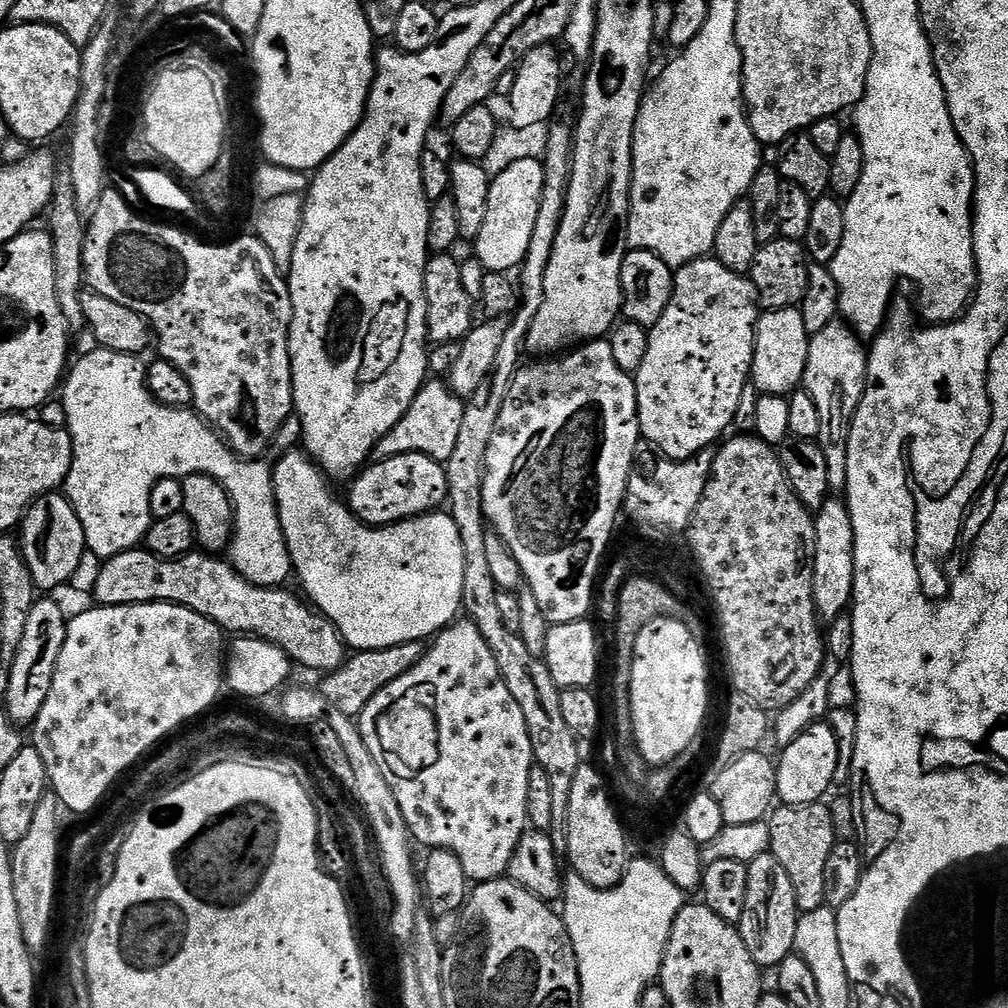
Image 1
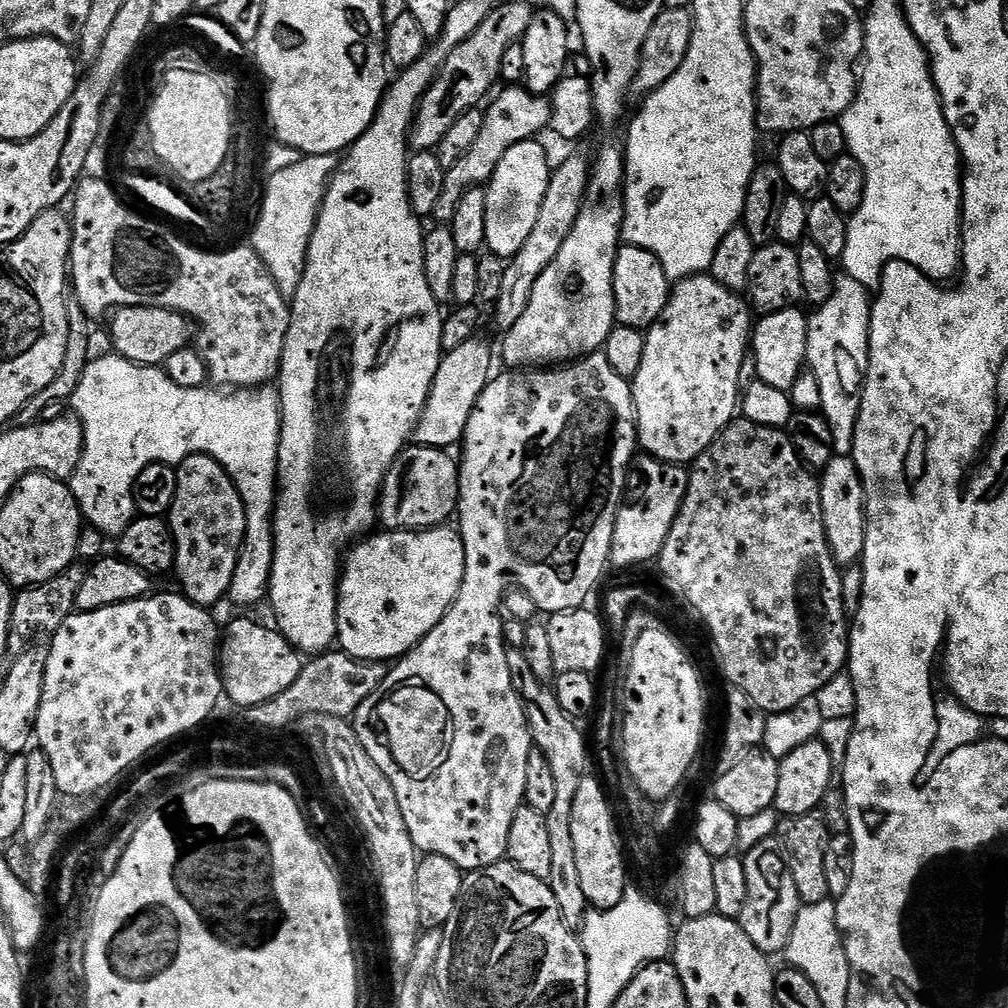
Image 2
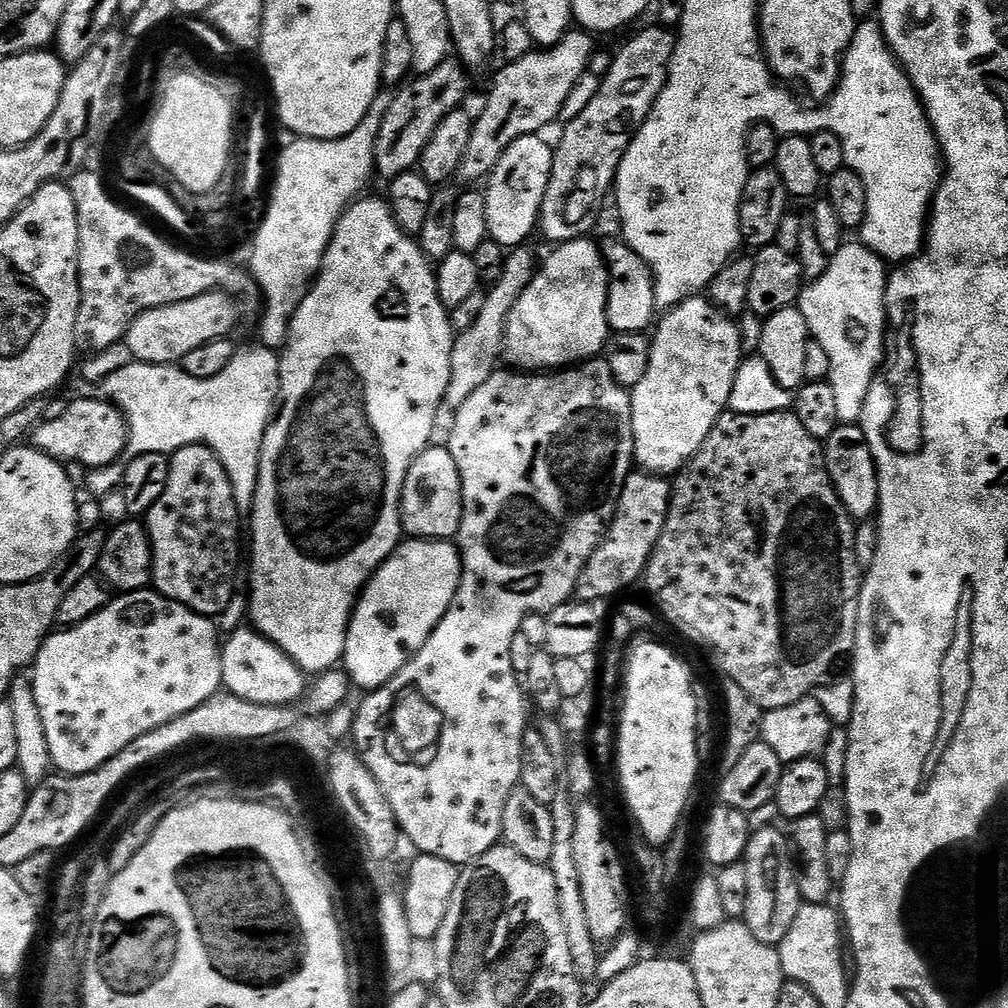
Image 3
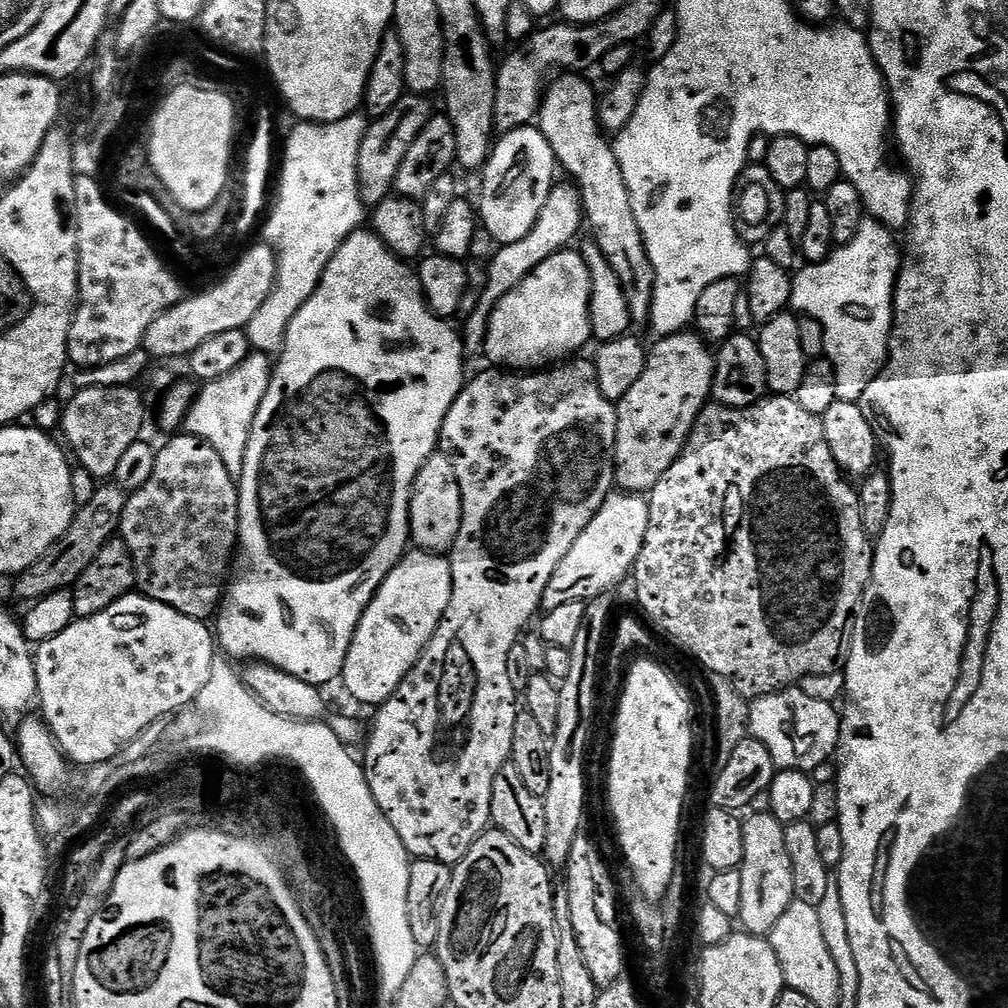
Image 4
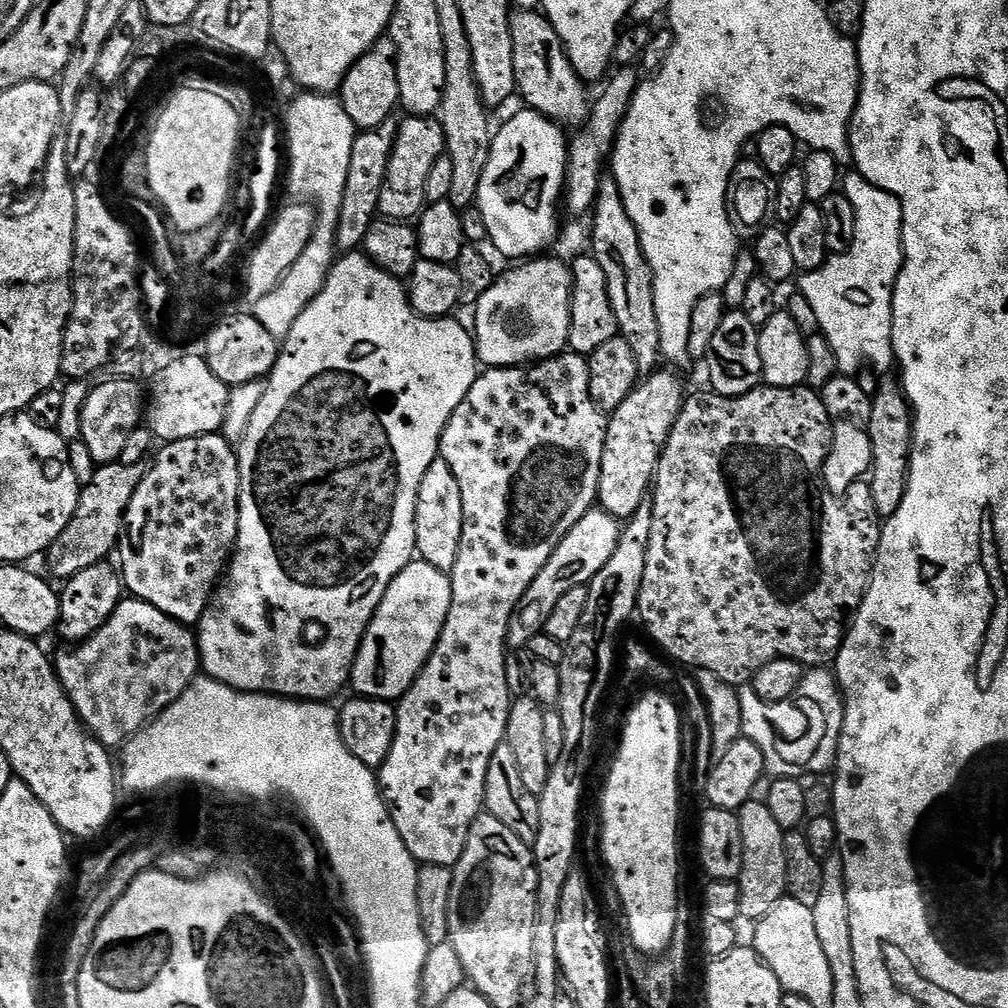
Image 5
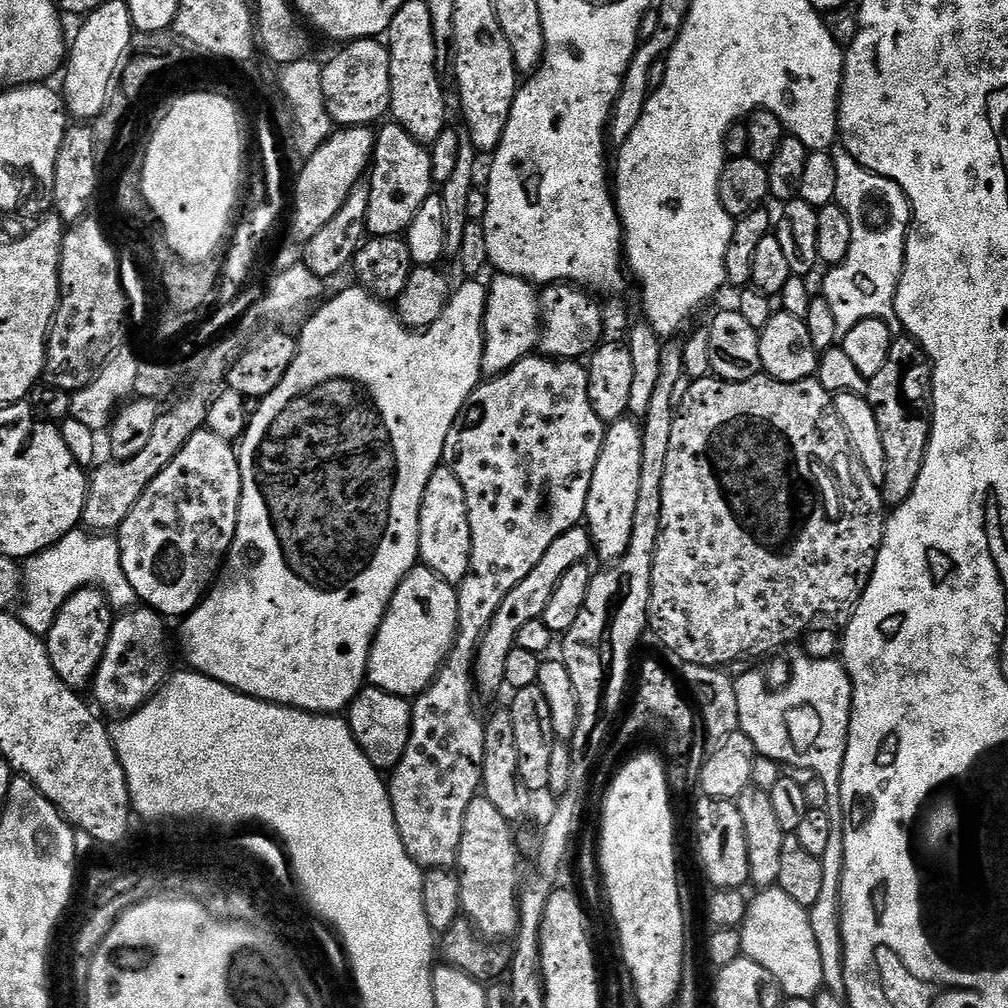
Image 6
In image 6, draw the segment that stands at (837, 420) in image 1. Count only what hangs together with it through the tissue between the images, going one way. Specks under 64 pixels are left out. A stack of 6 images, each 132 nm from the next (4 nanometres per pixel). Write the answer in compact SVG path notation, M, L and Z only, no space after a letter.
M843 146L837 147L832 157L838 169L835 203L840 204L842 210L846 210L846 218L850 218L850 254L841 264L827 269L828 277L824 280L822 298L830 302L830 311L834 313L840 338L863 319L882 319L891 329L899 329L901 322L896 317L896 287L904 269L904 247L908 241L908 230L912 227L912 207L898 182L885 176L875 176L862 167Z

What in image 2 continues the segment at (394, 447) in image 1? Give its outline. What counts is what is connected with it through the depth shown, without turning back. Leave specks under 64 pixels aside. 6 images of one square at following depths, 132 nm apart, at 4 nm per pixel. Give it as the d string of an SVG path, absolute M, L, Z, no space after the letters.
M473 338L457 349L444 352L438 374L434 374L434 382L430 386L428 401L416 423L415 443L425 448L445 450L451 449L451 444L459 445L464 439L466 422L470 422L470 414L493 372L492 348L484 340Z

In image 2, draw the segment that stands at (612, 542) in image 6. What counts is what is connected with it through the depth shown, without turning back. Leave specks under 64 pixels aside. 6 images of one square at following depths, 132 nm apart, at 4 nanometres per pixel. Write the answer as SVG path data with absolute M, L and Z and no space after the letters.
M710 274L687 276L685 280L679 281L671 289L668 301L666 302L666 310L662 310L659 318L655 320L651 328L647 329L644 337L646 350L642 350L642 366L638 366L638 374L630 381L632 385L632 401L636 407L636 435L638 437L638 444L643 451L644 448L648 451L645 453L649 457L655 458L665 464L691 465L692 461L699 458L711 446L714 438L718 438L721 430L732 423L738 412L738 401L742 396L742 389L740 387L742 362L744 361L744 356L750 352L750 337L754 331L754 319L752 320L751 315L753 316L753 313L750 311L745 297L732 292L726 286L722 286Z

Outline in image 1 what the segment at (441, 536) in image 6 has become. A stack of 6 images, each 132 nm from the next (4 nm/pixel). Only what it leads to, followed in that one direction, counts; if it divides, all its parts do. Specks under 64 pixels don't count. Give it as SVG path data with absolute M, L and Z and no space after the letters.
M417 452L369 463L351 484L346 503L352 515L369 526L387 526L411 520L413 516L427 516L429 512L437 511L448 498L444 464Z

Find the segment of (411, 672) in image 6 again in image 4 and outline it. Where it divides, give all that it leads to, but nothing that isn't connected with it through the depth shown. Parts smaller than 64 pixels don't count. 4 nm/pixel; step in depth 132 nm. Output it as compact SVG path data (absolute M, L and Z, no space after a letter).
M412 550L403 560L396 563L396 568L382 582L375 598L362 614L360 624L352 639L350 650L346 654L342 685L360 704L379 706L396 693L398 686L408 676L408 672L419 662L424 648L432 640L438 626L444 621L446 606L452 593L452 565L443 555Z

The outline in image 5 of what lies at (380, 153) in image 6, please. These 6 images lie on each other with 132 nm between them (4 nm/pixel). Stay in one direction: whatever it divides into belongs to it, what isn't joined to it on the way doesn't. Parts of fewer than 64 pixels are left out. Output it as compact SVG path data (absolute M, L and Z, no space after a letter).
M405 115L390 154L390 166L386 166L386 178L382 182L382 194L378 198L379 215L385 220L412 222L419 217L429 203L426 194L426 178L434 170L434 162L445 155L444 131L439 119L432 116Z

